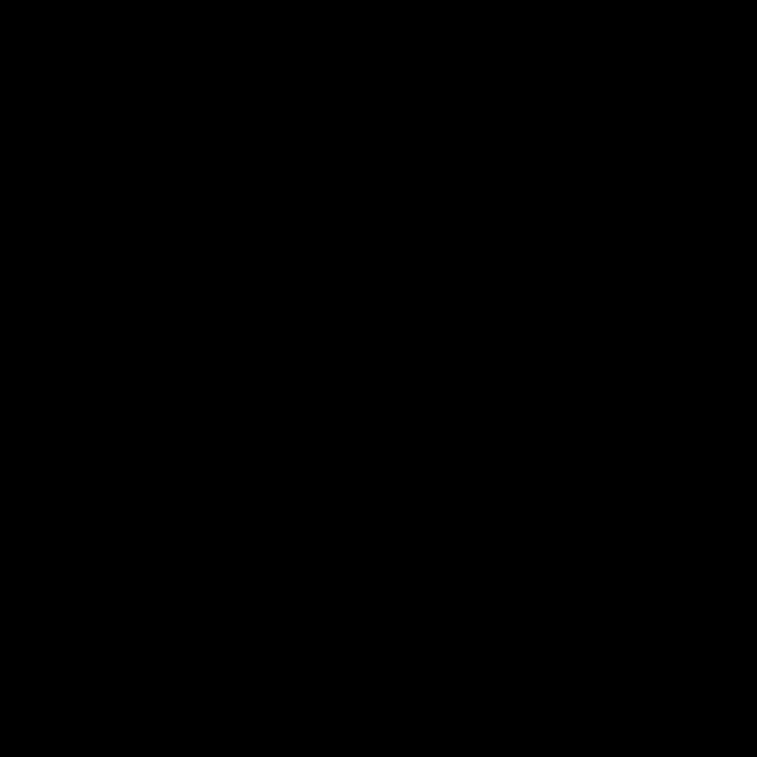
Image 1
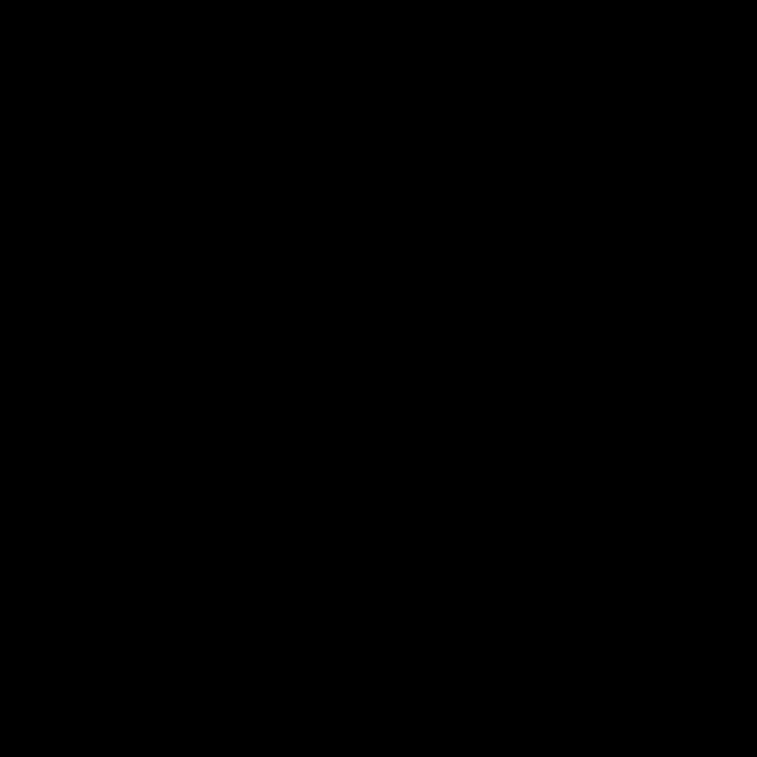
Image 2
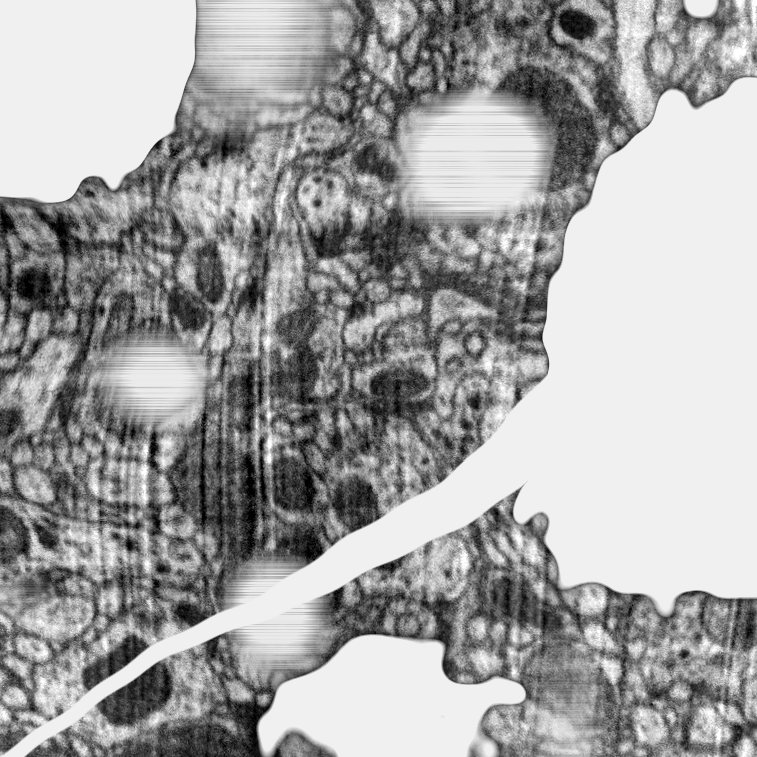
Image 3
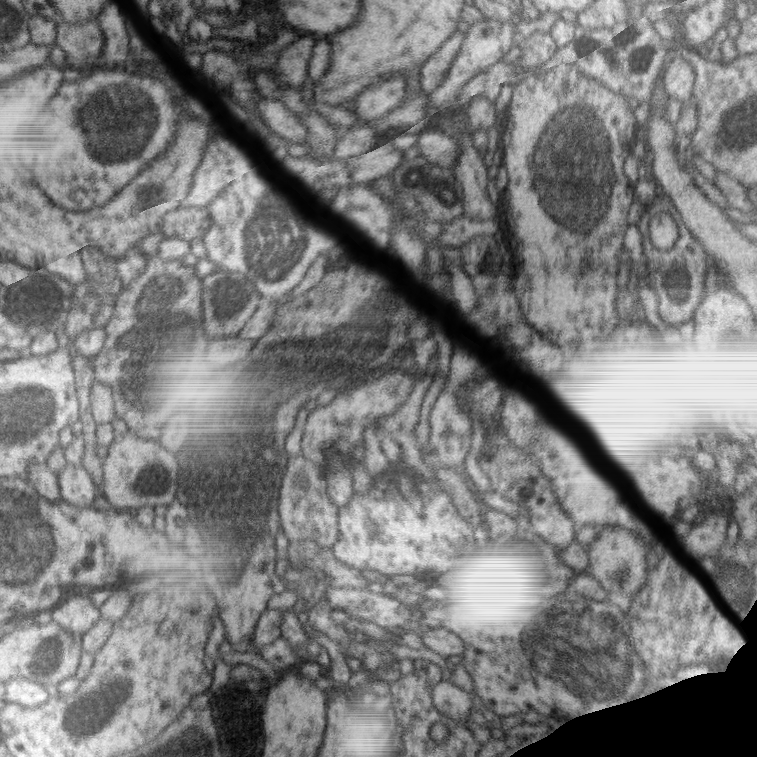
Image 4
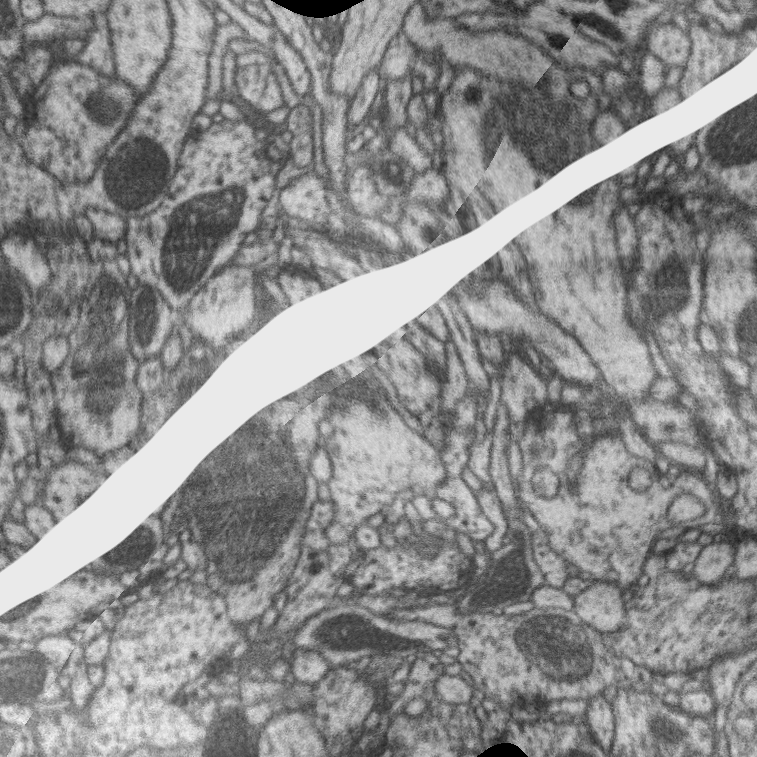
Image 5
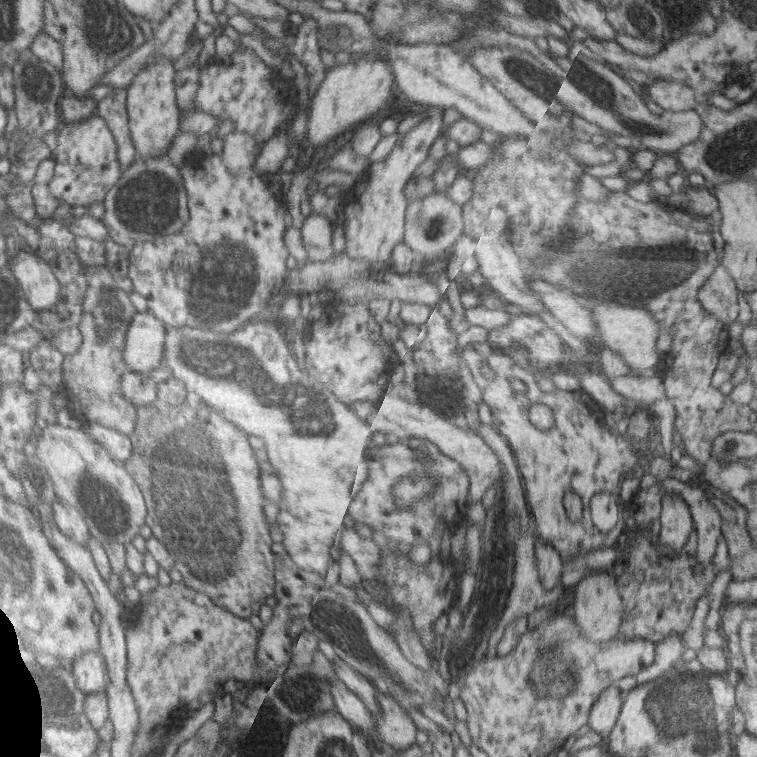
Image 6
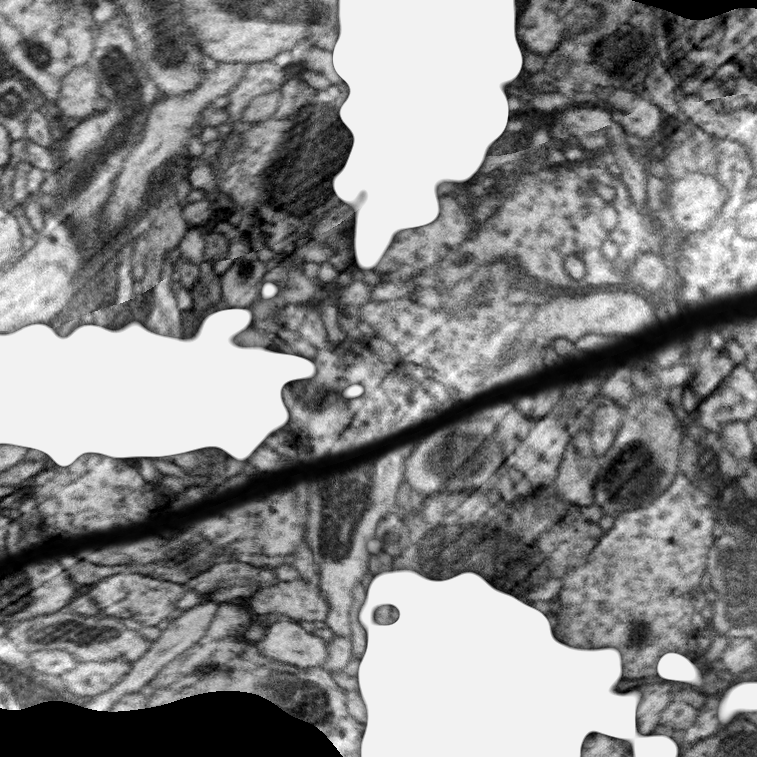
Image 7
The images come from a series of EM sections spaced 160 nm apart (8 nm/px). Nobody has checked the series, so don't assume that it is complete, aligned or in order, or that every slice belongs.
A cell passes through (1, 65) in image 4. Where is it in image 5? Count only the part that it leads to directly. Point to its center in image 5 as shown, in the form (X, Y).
(50, 27)

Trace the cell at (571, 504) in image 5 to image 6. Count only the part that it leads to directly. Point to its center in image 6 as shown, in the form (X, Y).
(582, 452)

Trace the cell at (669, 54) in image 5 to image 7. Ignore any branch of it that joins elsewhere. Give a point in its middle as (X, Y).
(80, 90)

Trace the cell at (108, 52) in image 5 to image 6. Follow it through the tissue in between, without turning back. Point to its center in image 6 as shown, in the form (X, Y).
(112, 108)

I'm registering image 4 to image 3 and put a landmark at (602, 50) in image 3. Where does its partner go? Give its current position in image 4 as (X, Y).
(634, 75)

